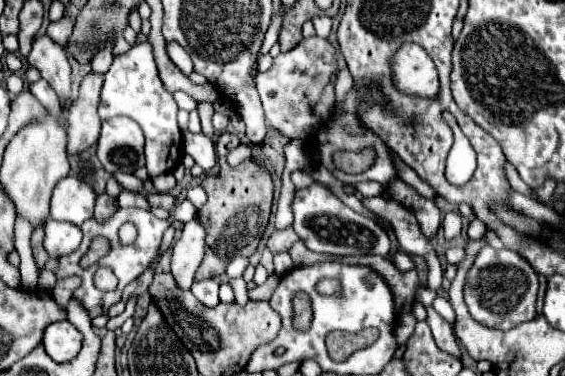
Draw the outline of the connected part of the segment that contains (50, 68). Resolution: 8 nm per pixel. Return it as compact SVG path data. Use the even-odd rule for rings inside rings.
M47 35L35 37L33 49L27 55L27 63L41 73L41 77L55 89L61 101L71 97L71 65L63 45L55 43Z

